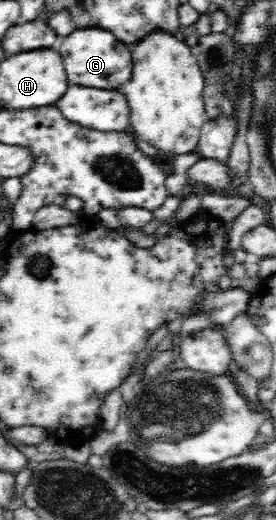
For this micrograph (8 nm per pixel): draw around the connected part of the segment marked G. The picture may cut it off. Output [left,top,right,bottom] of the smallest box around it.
[55,27,133,90]

